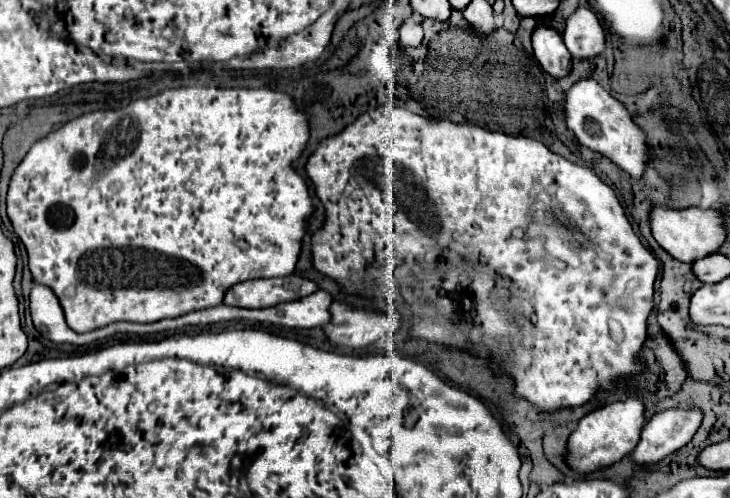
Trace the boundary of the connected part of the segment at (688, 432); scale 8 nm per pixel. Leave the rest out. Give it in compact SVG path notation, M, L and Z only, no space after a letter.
M678 406L654 414L650 422L644 426L642 438L632 452L634 462L652 464L680 450L692 440L692 436L700 428L702 418L704 412L698 406L692 408Z

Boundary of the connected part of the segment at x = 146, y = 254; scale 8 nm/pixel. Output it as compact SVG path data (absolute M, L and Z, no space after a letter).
M182 86L158 92L156 96L138 98L116 110L96 110L66 122L56 132L32 144L24 160L10 176L6 194L6 212L16 236L28 252L28 268L36 284L48 286L66 314L66 322L76 332L98 330L112 322L158 322L178 318L192 310L220 306L224 294L234 284L254 278L290 276L302 250L302 238L308 220L314 214L306 180L296 172L294 164L310 142L310 116L300 110L288 92L274 88L216 88L216 86Z

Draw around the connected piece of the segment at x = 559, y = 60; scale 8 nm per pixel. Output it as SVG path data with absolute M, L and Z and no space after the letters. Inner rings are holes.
M540 24L532 32L532 48L540 66L554 78L564 78L570 74L572 56L562 42L556 28Z

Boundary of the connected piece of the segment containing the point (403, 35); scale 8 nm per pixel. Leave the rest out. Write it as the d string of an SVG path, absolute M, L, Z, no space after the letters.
M408 18L408 20L404 20L398 26L398 38L400 38L400 44L402 46L418 46L422 42L422 38L424 38L422 26Z

